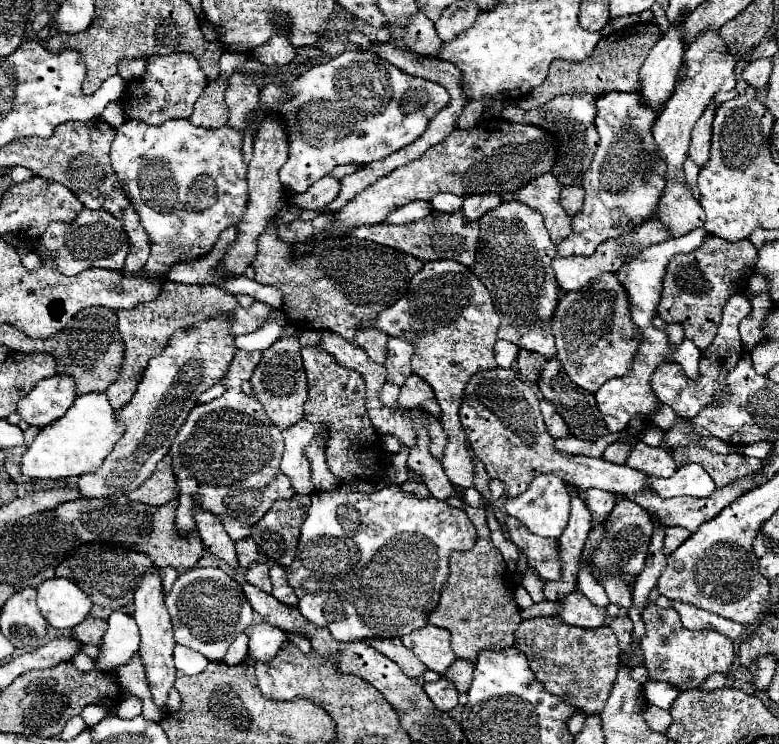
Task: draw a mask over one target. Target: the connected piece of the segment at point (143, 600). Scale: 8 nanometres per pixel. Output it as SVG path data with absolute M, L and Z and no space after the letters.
M151 568L145 570L139 582L139 588L135 590L135 612L133 618L139 626L141 632L141 646L139 646L139 654L143 658L145 670L147 670L147 680L149 680L149 688L153 694L153 700L157 706L167 704L167 694L173 688L175 682L175 672L177 668L173 666L173 624L169 618L169 612L165 608L165 592L163 592L163 584L161 584L161 568Z

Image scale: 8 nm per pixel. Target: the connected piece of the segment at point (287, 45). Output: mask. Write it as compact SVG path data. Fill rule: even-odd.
M271 38L265 46L259 46L255 50L251 50L251 56L259 62L263 62L265 66L287 66L295 60L297 56L297 48L291 46L291 42L287 38Z

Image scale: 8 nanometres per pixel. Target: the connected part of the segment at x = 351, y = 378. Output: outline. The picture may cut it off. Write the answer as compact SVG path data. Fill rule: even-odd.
M307 346L301 350L303 366L307 374L307 404L303 406L307 422L319 422L329 426L327 442L327 466L335 478L341 482L351 482L355 478L367 482L379 482L385 472L385 446L379 440L377 430L367 418L365 410L365 386L355 370L343 370L325 350L319 346Z

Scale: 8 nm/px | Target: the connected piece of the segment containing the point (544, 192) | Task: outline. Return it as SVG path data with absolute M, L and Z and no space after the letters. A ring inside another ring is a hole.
M551 172L541 174L539 178L527 182L525 186L513 192L513 200L523 202L533 210L541 212L553 244L563 242L571 234L571 218L559 204L559 192L561 186Z

